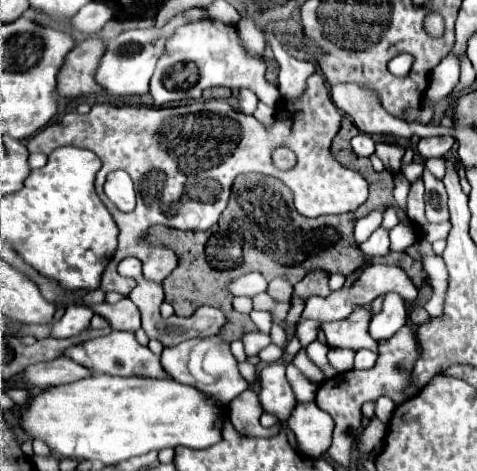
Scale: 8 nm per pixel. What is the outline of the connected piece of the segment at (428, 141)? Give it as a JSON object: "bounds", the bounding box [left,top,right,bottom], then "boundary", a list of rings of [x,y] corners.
{"bounds":[417,135,455,159],"boundary":[[[445,135],[445,137],[425,137],[425,139],[419,141],[417,149],[419,149],[419,153],[425,159],[429,159],[429,157],[445,157],[451,151],[453,143],[455,141],[453,141],[451,135]]]}

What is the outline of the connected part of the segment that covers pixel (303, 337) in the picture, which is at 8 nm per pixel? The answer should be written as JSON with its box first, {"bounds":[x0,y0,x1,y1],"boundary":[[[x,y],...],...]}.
{"bounds":[297,321,319,347],"boundary":[[[301,321],[297,325],[297,339],[303,347],[307,347],[311,341],[315,341],[317,333],[319,333],[319,323],[317,321]]]}

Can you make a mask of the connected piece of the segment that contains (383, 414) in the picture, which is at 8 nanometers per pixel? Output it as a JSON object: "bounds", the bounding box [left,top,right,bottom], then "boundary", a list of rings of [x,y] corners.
{"bounds":[375,397,395,425],"boundary":[[[380,397],[376,402],[375,415],[386,425],[389,425],[392,411],[395,410],[395,404],[393,401],[387,397]]]}

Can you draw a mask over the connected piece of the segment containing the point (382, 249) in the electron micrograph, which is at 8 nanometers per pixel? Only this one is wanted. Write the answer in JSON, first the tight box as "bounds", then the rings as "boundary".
{"bounds":[361,227,389,255],"boundary":[[[379,227],[371,237],[369,241],[361,243],[361,249],[367,253],[367,255],[387,255],[389,253],[389,231]]]}

